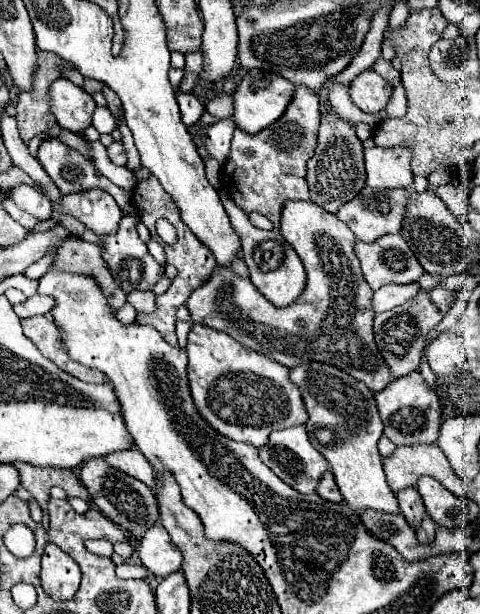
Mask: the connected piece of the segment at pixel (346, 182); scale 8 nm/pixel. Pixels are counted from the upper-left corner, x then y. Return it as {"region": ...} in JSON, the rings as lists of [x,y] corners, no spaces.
{"region":[[[327,109],[321,115],[317,149],[313,157],[307,161],[307,185],[311,201],[329,213],[337,213],[341,205],[351,201],[365,187],[363,145],[355,135],[355,127],[343,121],[333,109]]]}

